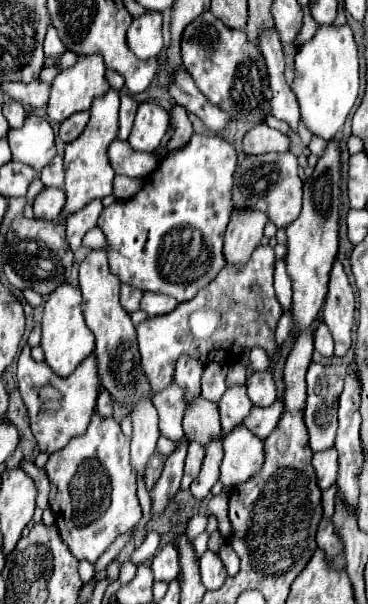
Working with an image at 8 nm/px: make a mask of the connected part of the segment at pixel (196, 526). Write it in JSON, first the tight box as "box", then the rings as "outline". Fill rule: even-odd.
{"box":[186,516,208,538],"outline":[[[194,516],[194,518],[190,518],[190,522],[188,522],[188,526],[186,526],[188,536],[196,538],[198,534],[202,534],[202,532],[206,530],[206,524],[208,524],[208,518],[206,518],[206,516]]]}

